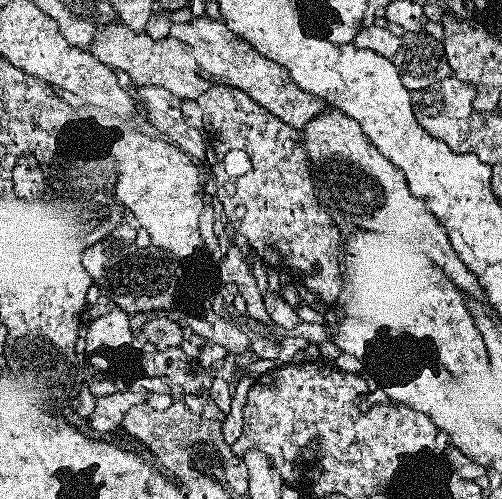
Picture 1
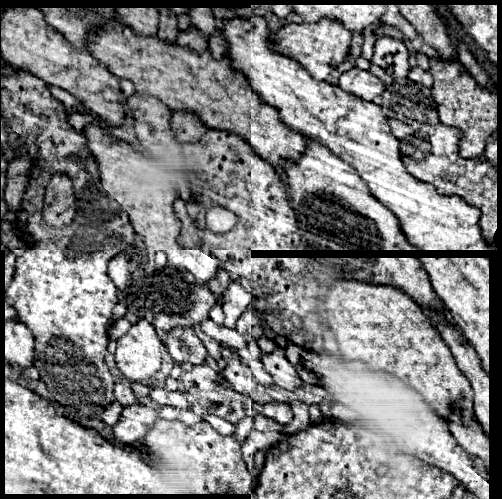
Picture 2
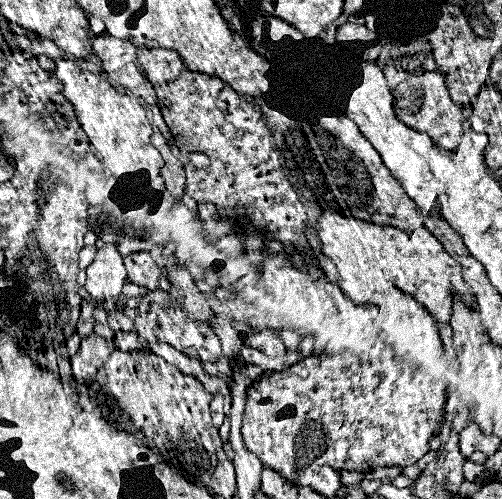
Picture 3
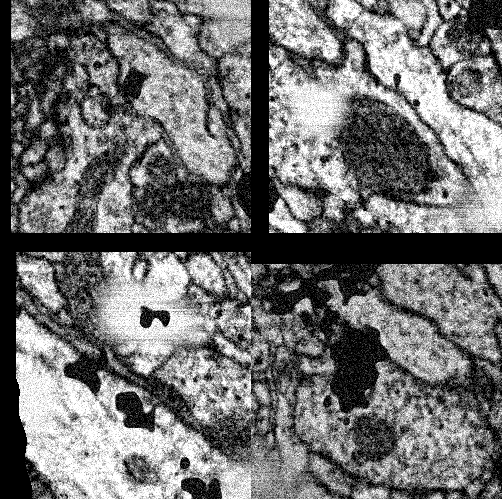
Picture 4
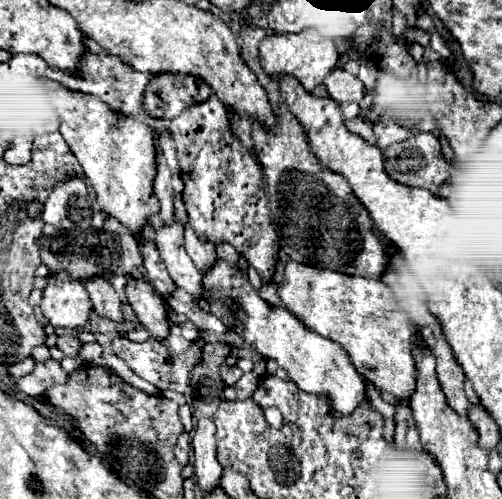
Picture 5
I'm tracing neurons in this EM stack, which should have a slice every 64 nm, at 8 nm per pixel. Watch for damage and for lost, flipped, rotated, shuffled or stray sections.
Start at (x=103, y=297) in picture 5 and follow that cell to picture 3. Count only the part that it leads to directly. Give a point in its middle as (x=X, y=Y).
(x=140, y=268)

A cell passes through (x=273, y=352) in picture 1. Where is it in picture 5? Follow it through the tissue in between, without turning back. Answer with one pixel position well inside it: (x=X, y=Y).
(x=230, y=375)

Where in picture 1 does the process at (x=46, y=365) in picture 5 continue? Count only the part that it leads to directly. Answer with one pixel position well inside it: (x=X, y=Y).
(x=112, y=409)

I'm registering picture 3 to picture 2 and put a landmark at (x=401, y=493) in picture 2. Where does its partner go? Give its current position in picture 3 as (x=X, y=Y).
(x=384, y=408)

